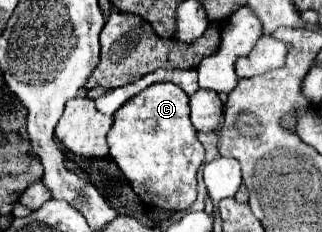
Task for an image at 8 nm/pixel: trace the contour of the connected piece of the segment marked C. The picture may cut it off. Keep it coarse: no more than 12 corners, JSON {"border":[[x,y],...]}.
{"border":[[153,83],[107,143],[145,205],[195,201],[205,151],[189,97]]}

